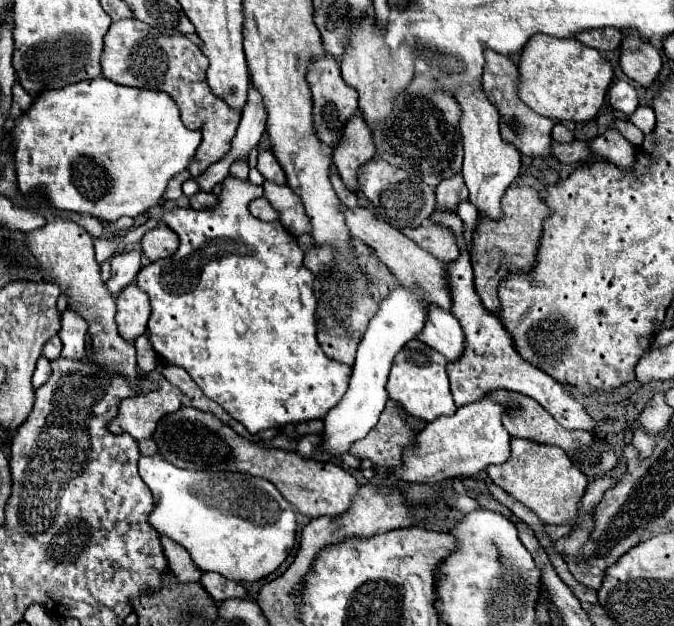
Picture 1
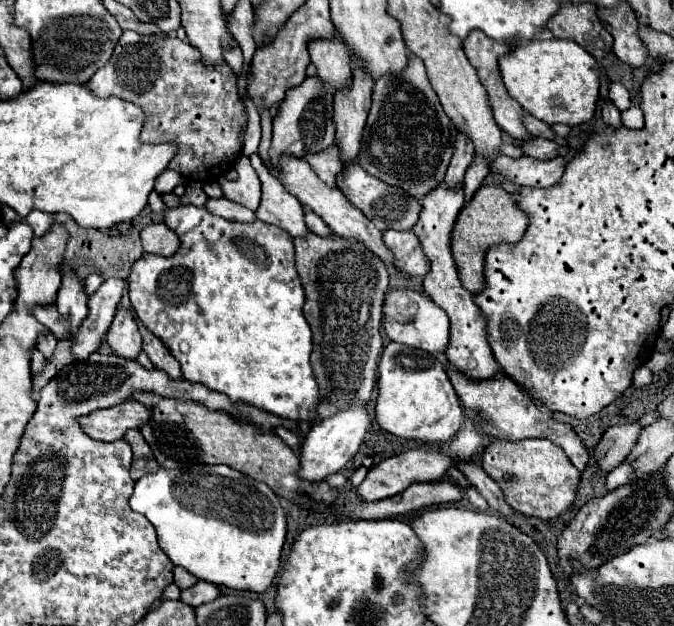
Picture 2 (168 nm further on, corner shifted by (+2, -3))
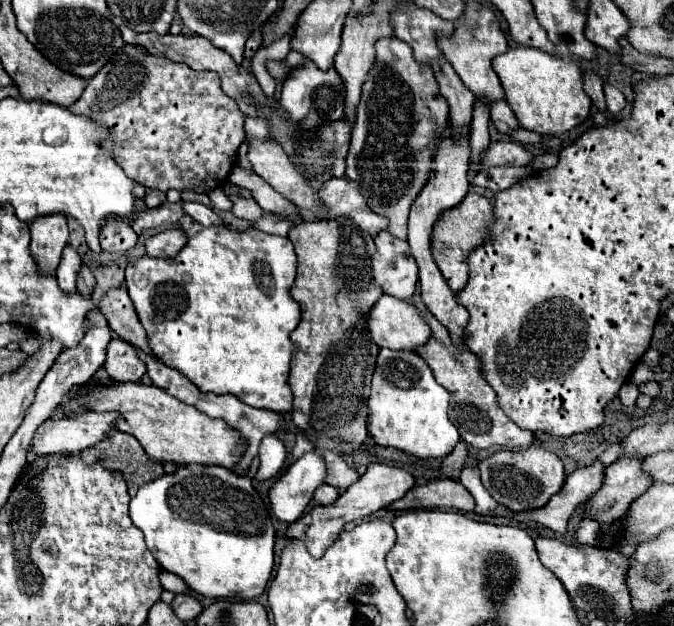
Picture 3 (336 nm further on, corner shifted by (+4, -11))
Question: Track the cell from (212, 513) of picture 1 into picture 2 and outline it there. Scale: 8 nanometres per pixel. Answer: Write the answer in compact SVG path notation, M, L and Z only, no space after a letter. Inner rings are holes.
M201 465L201 469L159 469L157 473L145 475L135 483L129 505L133 511L147 517L147 521L155 527L159 545L169 555L173 565L187 569L201 581L225 585L237 591L263 593L279 569L287 523L277 495L265 483L259 483L227 465Z

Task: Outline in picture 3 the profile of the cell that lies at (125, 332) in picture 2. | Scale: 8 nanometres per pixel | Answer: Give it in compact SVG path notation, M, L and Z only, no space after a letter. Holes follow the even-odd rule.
M115 337L107 347L105 371L109 373L111 379L125 383L125 381L139 381L147 369L145 363L137 357L135 347L129 341Z

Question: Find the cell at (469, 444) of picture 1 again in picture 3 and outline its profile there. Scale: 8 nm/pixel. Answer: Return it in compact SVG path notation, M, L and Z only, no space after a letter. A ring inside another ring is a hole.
M385 463L369 465L367 473L357 483L353 483L347 491L343 491L343 495L337 499L337 503L313 507L307 515L303 515L299 521L295 521L287 529L287 537L289 539L305 539L305 543L309 543L309 553L313 557L321 557L325 553L325 547L329 547L329 543L333 543L333 539L337 539L337 535L345 523L363 519L383 507L389 507L393 501L401 499L413 485L415 485L415 477L411 473L407 473L405 469L391 467Z

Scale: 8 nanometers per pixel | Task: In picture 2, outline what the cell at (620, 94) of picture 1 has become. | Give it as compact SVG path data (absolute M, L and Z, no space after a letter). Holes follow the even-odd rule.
M611 83L611 87L609 87L609 99L617 105L619 111L629 109L629 105L631 105L629 93L627 93L627 89L621 83Z

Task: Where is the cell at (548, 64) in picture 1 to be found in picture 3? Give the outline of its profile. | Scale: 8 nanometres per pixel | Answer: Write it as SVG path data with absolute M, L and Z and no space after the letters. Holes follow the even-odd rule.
M513 47L493 59L493 69L499 75L505 99L523 129L541 135L559 135L587 119L591 99L583 91L583 71L571 55L551 55L541 49Z

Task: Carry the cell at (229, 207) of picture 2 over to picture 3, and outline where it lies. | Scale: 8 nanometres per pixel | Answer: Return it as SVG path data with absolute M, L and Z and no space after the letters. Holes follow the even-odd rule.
M183 203L185 207L185 213L191 215L195 221L199 221L203 227L211 227L211 225L223 225L223 219L207 205L201 205L201 203Z

